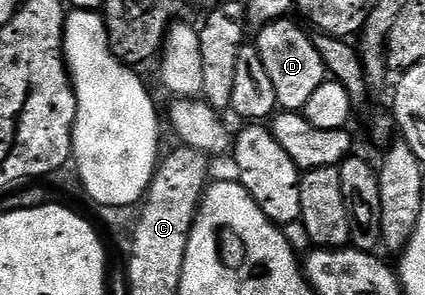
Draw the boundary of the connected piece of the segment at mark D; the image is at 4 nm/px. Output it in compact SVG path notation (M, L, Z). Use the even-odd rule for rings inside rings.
M288 17L278 18L260 27L256 31L255 45L259 60L263 60L263 68L267 68L271 88L275 88L278 107L285 112L301 112L311 98L311 92L327 81L327 71L314 39L309 39L295 23L289 21Z

